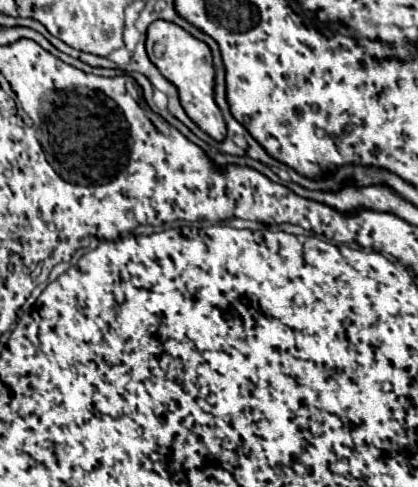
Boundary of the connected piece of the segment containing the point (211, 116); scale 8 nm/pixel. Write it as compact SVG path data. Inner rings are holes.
M155 21L147 29L147 55L157 65L161 75L169 79L177 89L181 97L181 105L185 113L215 141L225 139L225 121L221 115L221 109L215 103L215 67L213 67L213 55L207 43L195 39L191 33L187 33L183 27L171 23L171 21Z

